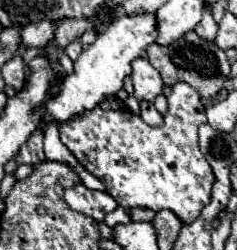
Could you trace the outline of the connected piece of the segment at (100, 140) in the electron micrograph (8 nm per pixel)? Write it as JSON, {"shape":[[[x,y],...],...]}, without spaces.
{"shape":[[[176,83],[170,93],[164,123],[158,127],[146,125],[140,115],[128,109],[102,111],[96,105],[90,113],[64,123],[60,127],[60,139],[124,209],[170,209],[188,225],[210,201],[214,183],[212,169],[198,149],[198,127],[204,121],[206,113],[198,93],[188,83]]]}

